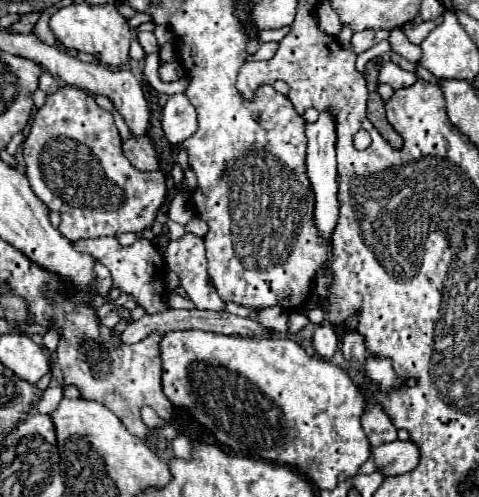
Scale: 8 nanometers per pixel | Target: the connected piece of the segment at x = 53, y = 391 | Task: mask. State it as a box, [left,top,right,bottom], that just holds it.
[37,387,63,415]

